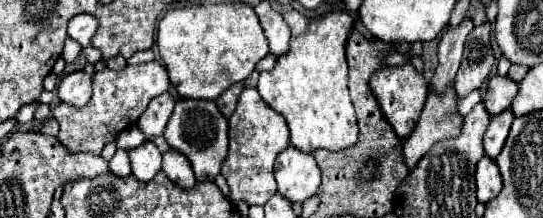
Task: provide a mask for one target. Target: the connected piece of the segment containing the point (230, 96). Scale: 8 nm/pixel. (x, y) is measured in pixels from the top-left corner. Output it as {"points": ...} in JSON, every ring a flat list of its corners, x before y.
{"points":[[235,83,231,85,231,89,227,89,215,103,219,105,219,111,225,115,225,117,231,117,231,113,235,111,235,105,237,105,237,99,241,95,241,91,245,89,243,83]]}

